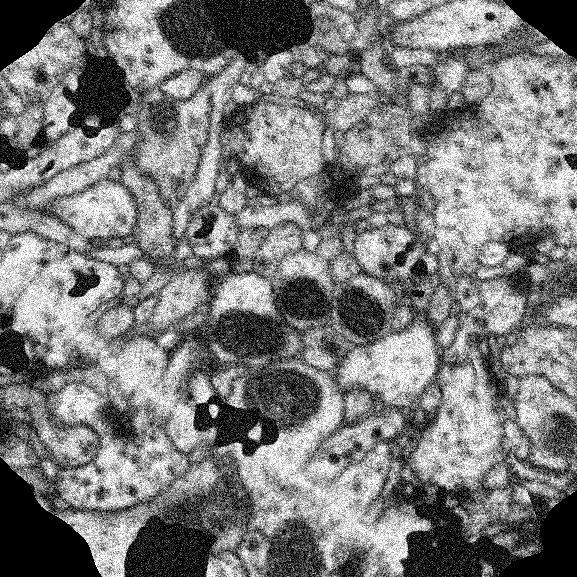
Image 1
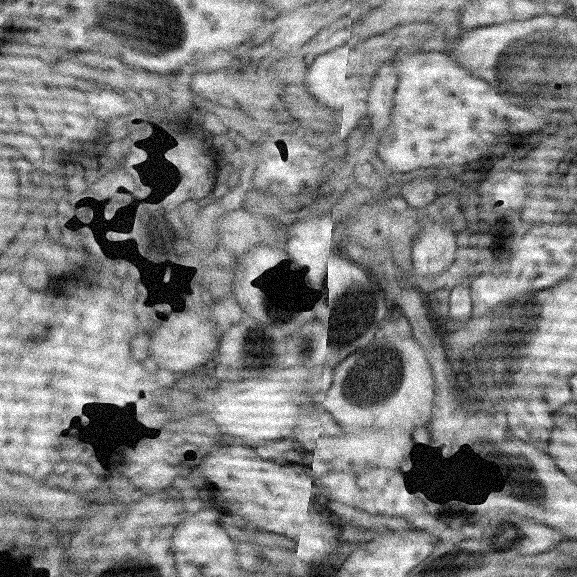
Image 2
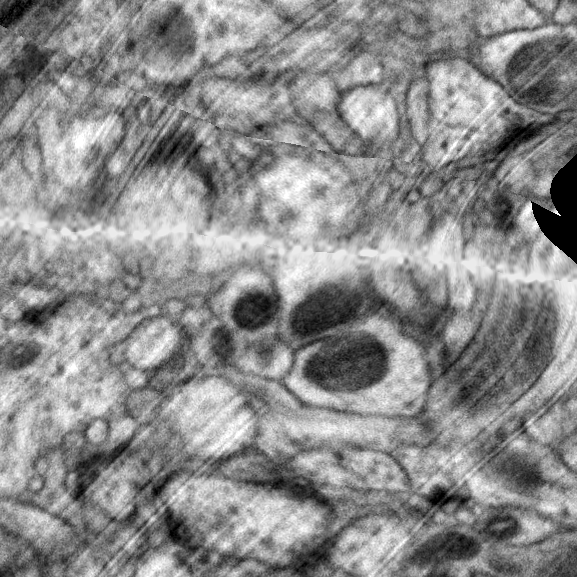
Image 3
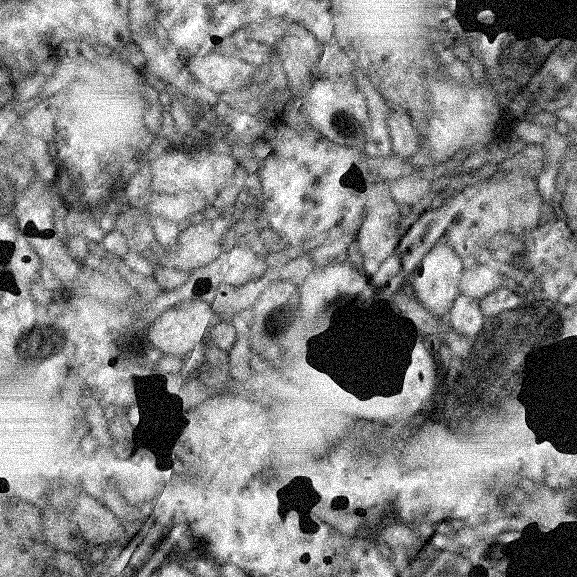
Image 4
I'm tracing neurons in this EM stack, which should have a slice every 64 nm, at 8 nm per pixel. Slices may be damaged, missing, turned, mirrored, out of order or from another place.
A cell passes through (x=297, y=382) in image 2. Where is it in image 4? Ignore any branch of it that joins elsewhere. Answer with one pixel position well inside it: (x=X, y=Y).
(x=227, y=443)

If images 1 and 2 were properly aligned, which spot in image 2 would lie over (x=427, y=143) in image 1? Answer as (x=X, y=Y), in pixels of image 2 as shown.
(x=98, y=294)

